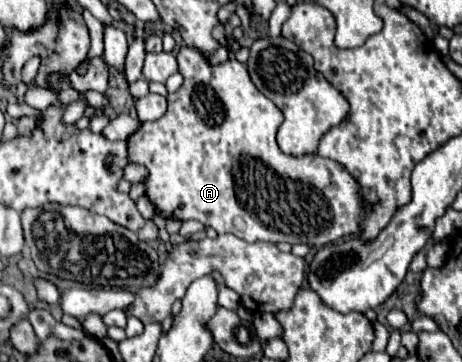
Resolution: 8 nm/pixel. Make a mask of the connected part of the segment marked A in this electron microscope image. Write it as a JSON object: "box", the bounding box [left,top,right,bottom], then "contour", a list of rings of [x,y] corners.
{"box":[128,46,366,248],"contour":[[[182,46],[178,50],[178,68],[180,74],[184,76],[184,84],[178,92],[168,94],[168,112],[156,120],[156,122],[142,122],[138,132],[134,132],[128,138],[128,160],[132,160],[134,164],[142,164],[148,170],[148,176],[144,180],[146,186],[146,198],[154,204],[156,212],[164,218],[174,218],[174,220],[200,220],[204,226],[212,226],[218,234],[224,232],[232,232],[234,236],[248,240],[248,242],[256,242],[256,240],[264,240],[264,242],[290,242],[290,244],[310,244],[316,248],[322,248],[326,244],[332,244],[344,236],[356,234],[358,232],[358,220],[366,216],[366,202],[360,198],[358,194],[358,184],[356,180],[352,180],[352,176],[348,176],[348,172],[344,172],[344,168],[340,168],[340,164],[336,164],[334,160],[316,156],[316,154],[306,154],[306,156],[288,156],[284,154],[278,144],[276,144],[276,133],[279,126],[284,120],[284,116],[280,108],[276,108],[276,104],[272,104],[272,100],[268,100],[250,80],[248,70],[244,64],[240,64],[236,58],[228,58],[222,64],[210,64],[208,58],[190,46]]]}

